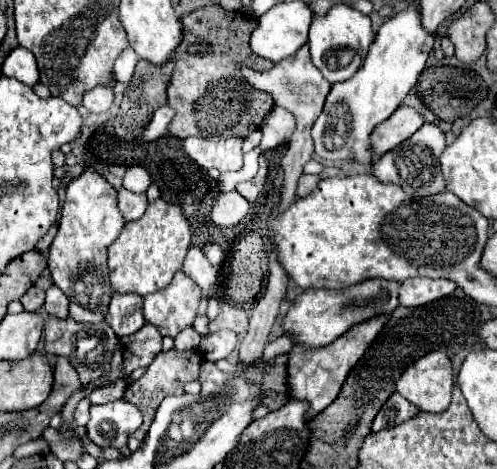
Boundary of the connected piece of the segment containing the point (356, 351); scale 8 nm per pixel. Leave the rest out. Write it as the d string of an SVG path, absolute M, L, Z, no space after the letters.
M382 316L382 320L368 320L368 324L354 326L352 332L346 332L346 336L340 336L334 340L334 344L328 344L326 348L302 348L292 346L288 352L288 392L290 400L304 400L308 402L306 420L312 420L322 412L330 402L336 400L348 372L354 368L354 364L362 358L366 348L372 344L376 334L382 330L382 324L388 316Z

